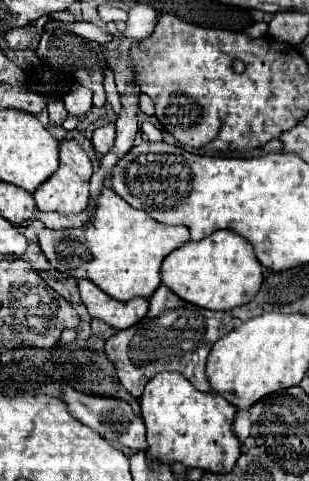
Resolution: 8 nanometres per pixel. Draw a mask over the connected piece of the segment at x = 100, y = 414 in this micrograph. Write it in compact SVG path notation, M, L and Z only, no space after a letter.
M64 388L60 392L62 402L66 402L70 414L74 418L78 418L82 424L86 424L88 428L92 428L94 432L98 432L100 436L104 436L110 444L130 444L132 450L142 450L146 448L146 436L144 436L144 422L140 416L136 416L130 408L130 404L126 404L124 400L118 398L106 398L106 396L90 396L90 394L82 394L74 388Z

